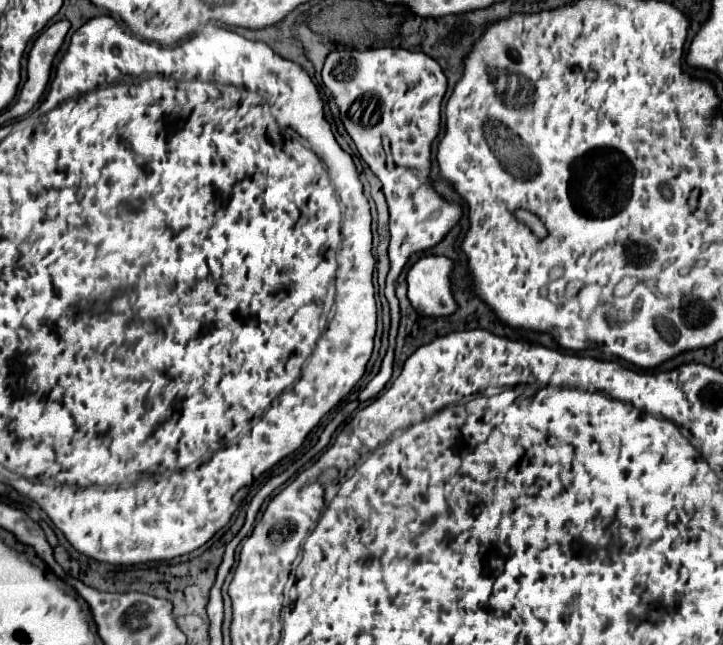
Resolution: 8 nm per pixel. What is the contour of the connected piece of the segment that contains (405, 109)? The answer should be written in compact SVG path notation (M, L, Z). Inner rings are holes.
M375 48L375 50L333 50L323 66L321 74L323 86L331 90L335 104L341 112L341 122L349 136L353 138L361 158L367 162L371 172L381 180L383 194L389 204L389 260L391 270L387 276L385 298L391 306L391 328L389 328L389 348L381 362L377 376L365 386L358 398L347 404L347 414L337 414L325 426L318 442L296 460L287 472L281 472L267 480L267 484L253 496L247 508L245 524L251 528L263 500L295 476L308 462L321 453L331 443L334 433L346 419L358 409L359 404L377 396L391 378L395 336L399 328L399 300L395 298L395 282L415 252L423 252L439 244L445 234L459 224L463 210L459 204L447 202L437 194L431 180L431 144L439 134L441 126L441 100L447 92L447 78L441 66L423 52L409 52L401 48Z

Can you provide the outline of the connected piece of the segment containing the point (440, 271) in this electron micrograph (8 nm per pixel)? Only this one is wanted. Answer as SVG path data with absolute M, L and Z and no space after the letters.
M425 256L417 260L409 274L409 302L423 316L451 316L457 310L457 302L451 292L453 260L445 256Z

